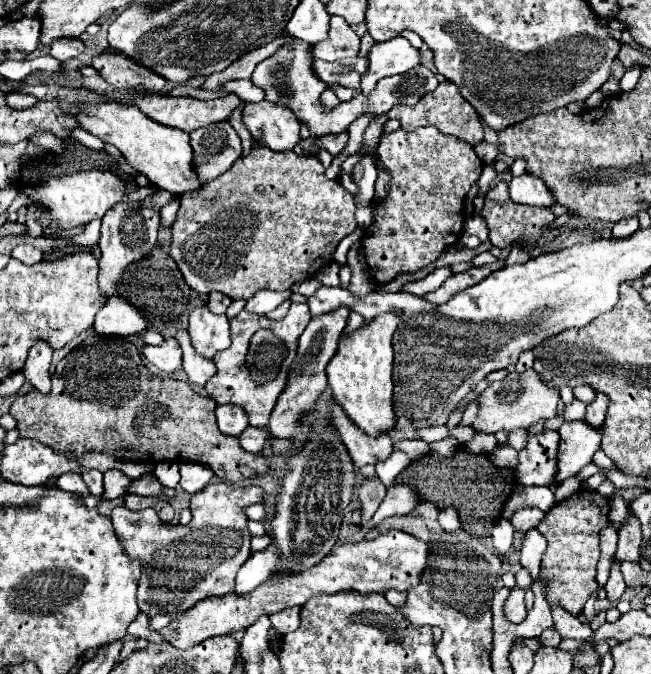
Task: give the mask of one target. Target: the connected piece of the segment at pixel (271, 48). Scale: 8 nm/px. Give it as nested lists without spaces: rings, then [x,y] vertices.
[[[276,38],[274,42],[270,42],[270,44],[262,46],[262,48],[256,48],[254,52],[246,52],[246,56],[240,56],[234,64],[230,64],[230,68],[224,68],[222,72],[216,72],[214,76],[208,76],[208,78],[204,80],[204,84],[202,84],[202,88],[206,88],[206,90],[216,90],[220,84],[224,84],[224,82],[228,82],[228,80],[250,78],[252,72],[254,72],[254,66],[256,66],[260,60],[272,56],[272,54],[280,48],[282,42],[284,42],[282,38]]]

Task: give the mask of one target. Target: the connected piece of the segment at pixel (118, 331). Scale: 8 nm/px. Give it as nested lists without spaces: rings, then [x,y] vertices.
[[[124,298],[106,300],[94,320],[94,330],[100,334],[114,334],[114,336],[134,336],[148,328],[146,316],[132,308],[132,304]]]

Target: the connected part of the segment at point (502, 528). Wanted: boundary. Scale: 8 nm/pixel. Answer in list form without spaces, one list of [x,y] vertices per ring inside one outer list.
[[[498,518],[494,522],[494,526],[491,530],[491,539],[493,542],[494,548],[500,552],[500,554],[506,554],[512,546],[512,524],[505,520],[504,518]]]

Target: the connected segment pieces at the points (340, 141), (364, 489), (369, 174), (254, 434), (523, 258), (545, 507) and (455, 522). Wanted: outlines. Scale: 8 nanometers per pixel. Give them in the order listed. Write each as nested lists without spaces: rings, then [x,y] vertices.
[[[344,132],[343,134],[331,134],[321,137],[316,141],[314,146],[326,148],[332,156],[336,156],[336,154],[340,154],[344,150],[346,142],[348,142],[348,133]]]
[[[378,476],[374,478],[364,478],[362,484],[356,486],[356,498],[362,504],[362,526],[368,524],[370,516],[378,510],[378,506],[382,504],[386,496],[386,486],[382,484],[382,480]]]
[[[366,154],[356,166],[354,166],[354,182],[358,184],[360,192],[356,196],[356,204],[366,204],[374,198],[374,180],[376,180],[376,166],[372,158]]]
[[[248,426],[240,436],[240,444],[248,452],[260,452],[268,440],[268,432],[258,426]]]
[[[514,244],[510,256],[506,258],[506,264],[524,264],[524,262],[528,262],[530,258],[532,258],[530,252],[528,252],[526,248],[522,248],[522,244]]]
[[[522,486],[522,494],[516,494],[508,498],[504,504],[506,510],[516,512],[518,508],[540,508],[542,512],[548,512],[554,506],[554,494],[548,486]]]
[[[446,508],[446,510],[442,510],[440,516],[438,516],[438,522],[440,522],[442,528],[446,528],[446,530],[450,530],[450,532],[460,530],[460,520],[458,520],[458,514],[456,514],[454,508]]]

